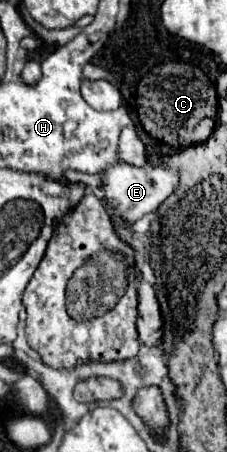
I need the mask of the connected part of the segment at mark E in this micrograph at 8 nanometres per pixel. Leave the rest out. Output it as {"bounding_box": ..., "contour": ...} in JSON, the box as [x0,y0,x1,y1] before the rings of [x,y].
{"bounding_box":[67,162,179,222],"contour":[[[121,162],[121,164],[109,168],[103,174],[79,176],[77,172],[67,172],[67,176],[77,178],[79,182],[91,184],[91,192],[95,196],[99,196],[99,192],[95,192],[95,188],[101,188],[99,182],[103,182],[103,198],[107,198],[109,204],[115,204],[115,208],[119,208],[119,214],[123,218],[127,218],[129,222],[135,222],[141,216],[145,216],[147,212],[157,210],[175,192],[175,188],[179,186],[179,172],[173,170],[173,168],[169,168],[169,166],[165,166],[165,164],[139,168],[139,166],[129,166],[129,164]]]}

